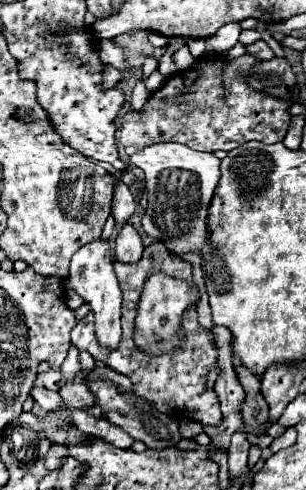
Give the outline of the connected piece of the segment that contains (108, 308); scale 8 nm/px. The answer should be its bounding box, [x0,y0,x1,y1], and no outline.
[69,240,121,348]

